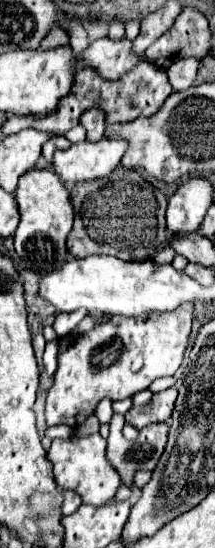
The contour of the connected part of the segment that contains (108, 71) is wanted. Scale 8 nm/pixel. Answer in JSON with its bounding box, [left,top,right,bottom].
[82,39,146,79]

